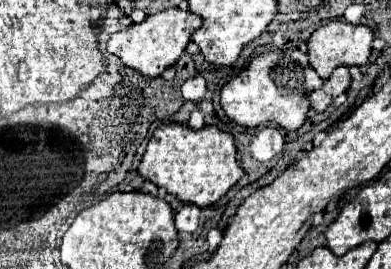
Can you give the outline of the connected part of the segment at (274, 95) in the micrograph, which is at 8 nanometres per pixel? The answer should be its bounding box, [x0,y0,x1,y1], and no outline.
[220,48,324,130]

